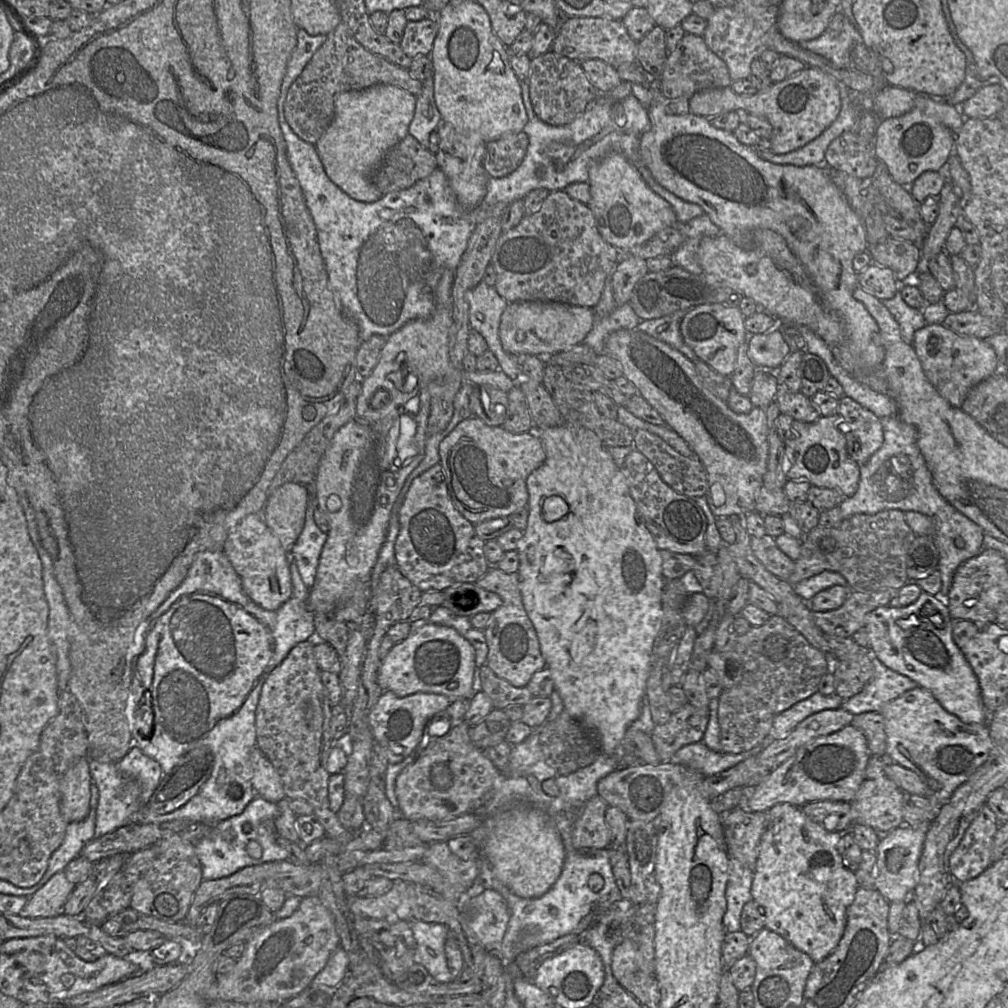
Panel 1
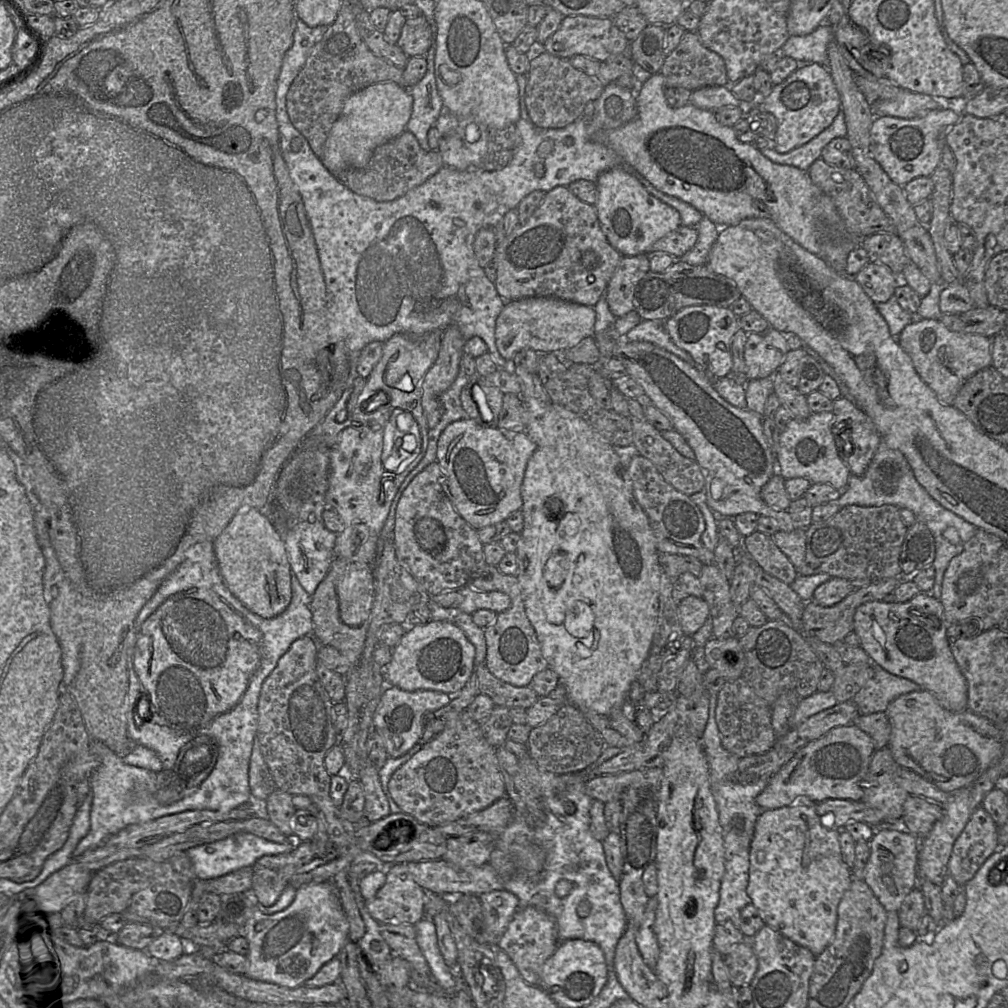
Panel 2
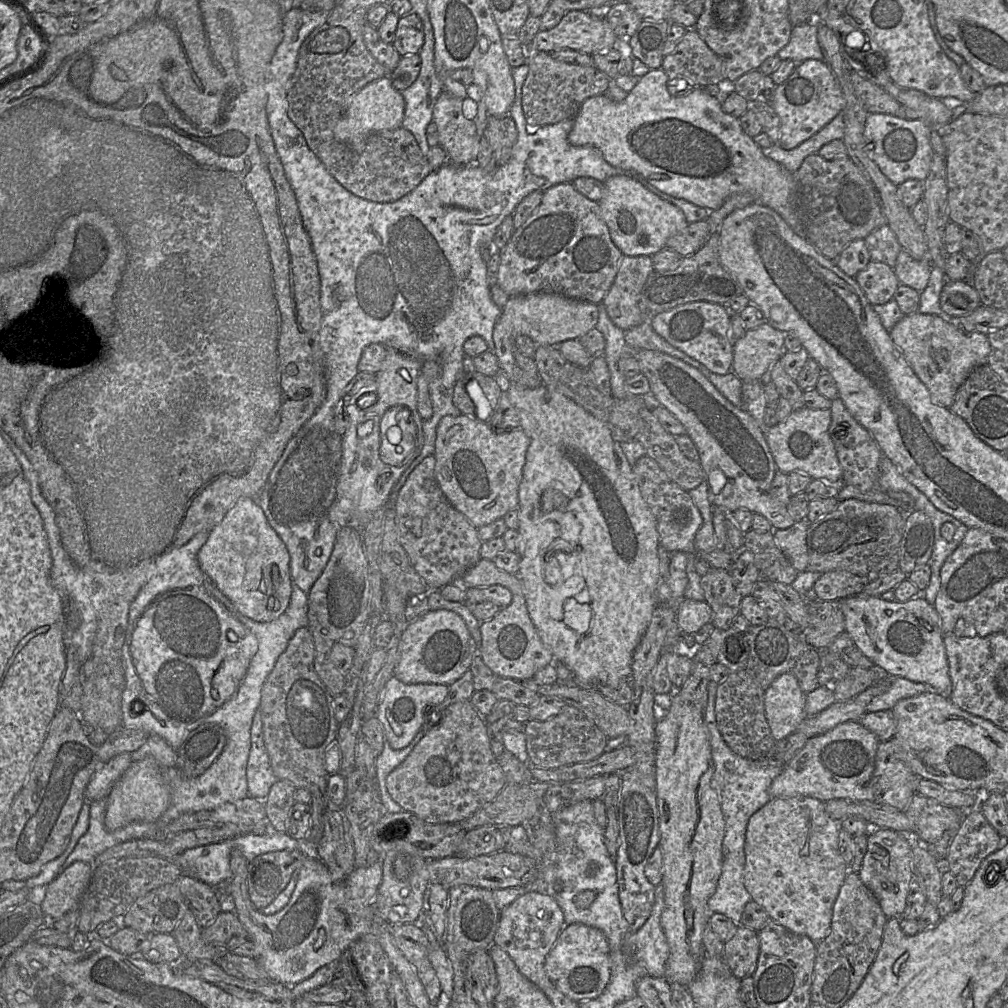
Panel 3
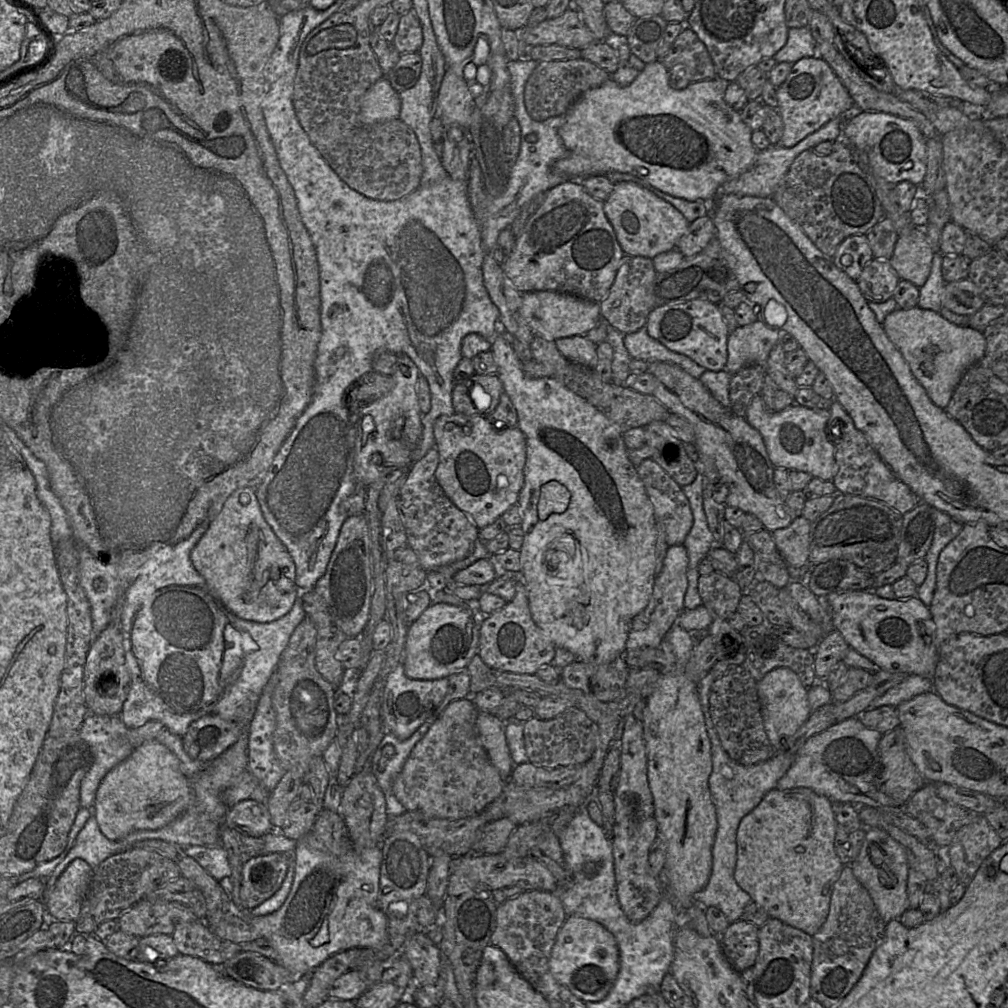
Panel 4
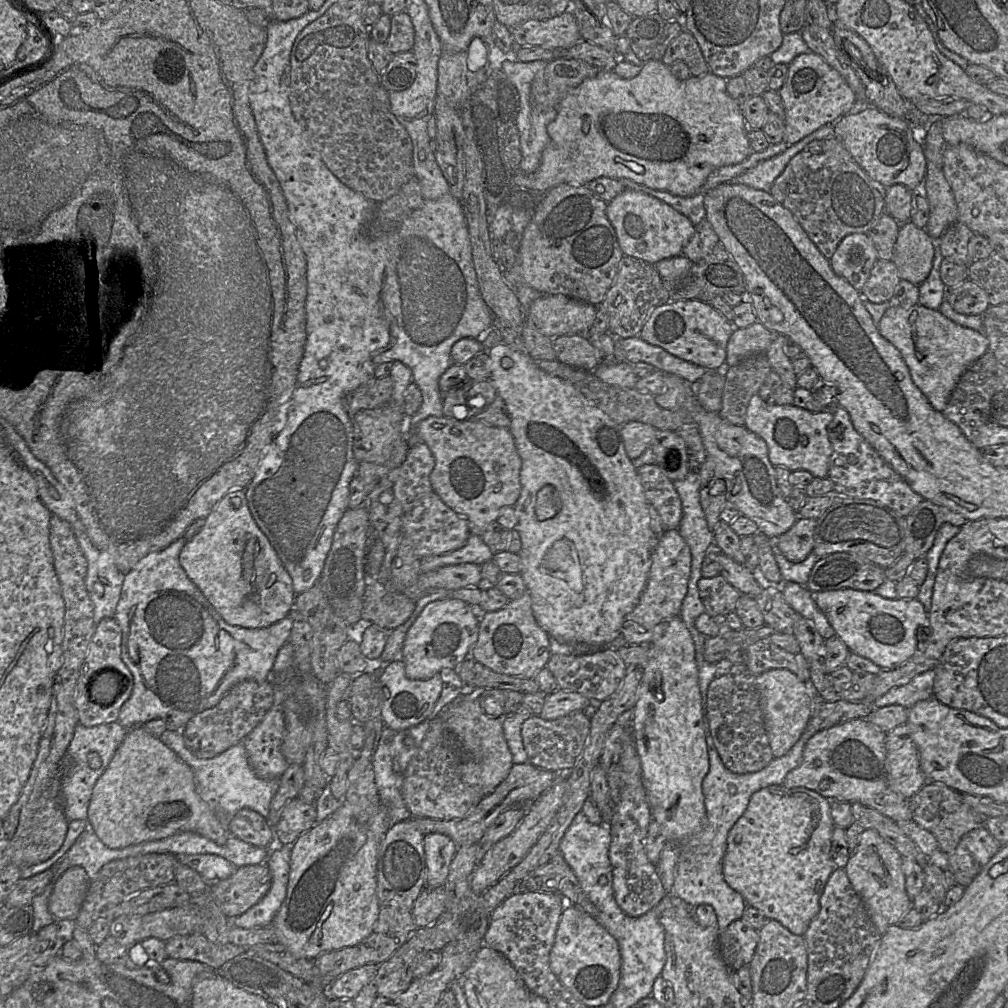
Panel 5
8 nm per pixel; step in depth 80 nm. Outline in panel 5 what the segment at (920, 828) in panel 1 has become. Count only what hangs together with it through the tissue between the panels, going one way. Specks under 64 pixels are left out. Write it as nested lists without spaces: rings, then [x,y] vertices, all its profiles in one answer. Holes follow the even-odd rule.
[[[864,829],[857,849],[850,855],[844,867],[850,883],[862,899],[867,912],[881,935],[889,926],[898,924],[912,907],[905,888],[905,875],[902,870],[903,857],[874,829]]]

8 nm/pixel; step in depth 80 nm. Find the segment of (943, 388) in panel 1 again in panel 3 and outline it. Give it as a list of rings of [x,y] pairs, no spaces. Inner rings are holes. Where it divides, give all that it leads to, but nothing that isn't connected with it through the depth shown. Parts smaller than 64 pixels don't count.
[[[916,312],[905,315],[889,331],[894,344],[902,351],[906,361],[930,392],[939,406],[950,408],[959,387],[969,373],[987,364],[990,343],[986,334],[963,332],[938,315]]]

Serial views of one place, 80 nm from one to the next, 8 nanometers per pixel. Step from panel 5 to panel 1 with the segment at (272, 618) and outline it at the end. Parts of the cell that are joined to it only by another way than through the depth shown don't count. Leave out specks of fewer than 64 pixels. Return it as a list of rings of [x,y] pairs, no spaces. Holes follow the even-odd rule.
[[[249,514],[243,518],[228,536],[222,552],[240,577],[244,592],[257,605],[274,611],[290,599],[292,584],[289,555],[261,514]]]

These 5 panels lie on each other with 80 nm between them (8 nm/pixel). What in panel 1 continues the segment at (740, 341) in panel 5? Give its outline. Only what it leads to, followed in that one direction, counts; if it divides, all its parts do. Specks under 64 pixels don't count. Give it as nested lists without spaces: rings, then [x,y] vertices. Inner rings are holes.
[[[779,330],[748,336],[748,357],[757,369],[778,369],[790,352]]]

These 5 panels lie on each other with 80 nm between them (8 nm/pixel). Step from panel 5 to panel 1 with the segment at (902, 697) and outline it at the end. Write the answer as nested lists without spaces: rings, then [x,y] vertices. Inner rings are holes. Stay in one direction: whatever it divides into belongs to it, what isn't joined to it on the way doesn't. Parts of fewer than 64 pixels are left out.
[[[869,650],[869,658],[874,667],[873,678],[858,694],[842,701],[840,706],[853,715],[865,712],[881,713],[888,702],[918,686],[907,676],[886,667],[872,650]]]

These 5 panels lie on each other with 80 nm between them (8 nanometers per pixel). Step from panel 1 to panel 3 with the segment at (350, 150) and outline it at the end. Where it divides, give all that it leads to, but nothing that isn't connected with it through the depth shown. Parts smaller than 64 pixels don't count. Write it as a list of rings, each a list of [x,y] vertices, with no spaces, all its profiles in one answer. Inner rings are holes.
[[[388,76],[370,82],[351,98],[347,110],[334,128],[335,139],[355,152],[361,152],[371,134],[402,126],[404,111],[405,100]]]

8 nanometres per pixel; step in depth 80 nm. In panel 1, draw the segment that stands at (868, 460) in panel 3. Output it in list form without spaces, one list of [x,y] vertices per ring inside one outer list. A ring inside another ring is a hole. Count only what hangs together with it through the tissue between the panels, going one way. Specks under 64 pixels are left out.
[[[847,396],[839,399],[837,414],[845,419],[845,423],[850,424],[850,431],[844,434],[846,449],[849,456],[860,466],[883,443],[881,420]]]

